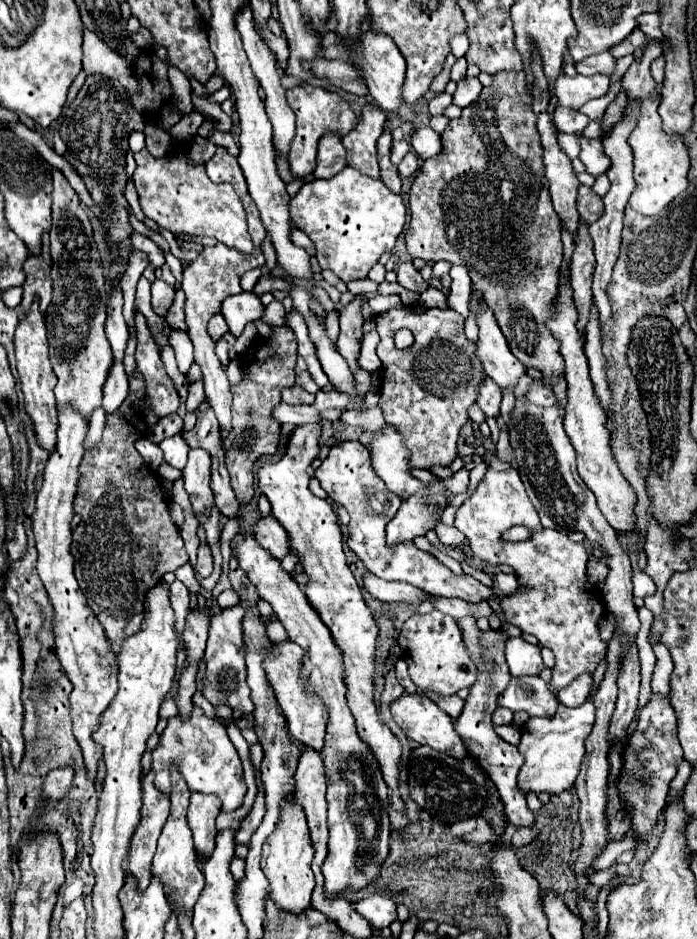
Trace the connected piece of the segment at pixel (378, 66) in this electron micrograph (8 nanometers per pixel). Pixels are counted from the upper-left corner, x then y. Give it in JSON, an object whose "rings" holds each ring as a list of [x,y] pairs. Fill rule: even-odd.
{"rings":[[[365,32],[361,36],[361,56],[363,56],[363,66],[359,66],[363,70],[363,78],[367,80],[369,86],[369,94],[375,98],[375,102],[379,104],[381,110],[385,112],[397,112],[405,100],[403,100],[403,80],[405,80],[405,70],[407,70],[407,62],[403,60],[403,54],[399,52],[399,48],[395,46],[395,42],[385,36],[385,34],[373,34],[373,32]]]}

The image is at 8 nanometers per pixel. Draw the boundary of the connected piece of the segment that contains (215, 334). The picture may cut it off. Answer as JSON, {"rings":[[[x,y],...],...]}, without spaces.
{"rings":[[[215,314],[215,318],[211,318],[211,320],[209,320],[207,332],[209,332],[209,336],[211,336],[213,340],[219,340],[227,330],[229,330],[229,328],[227,328],[227,324],[225,324],[223,314]]]}

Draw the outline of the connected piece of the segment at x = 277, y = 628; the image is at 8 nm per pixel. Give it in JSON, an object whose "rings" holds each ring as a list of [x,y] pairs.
{"rings":[[[271,620],[271,624],[267,624],[267,632],[269,632],[269,638],[273,644],[287,642],[287,632],[279,620]]]}

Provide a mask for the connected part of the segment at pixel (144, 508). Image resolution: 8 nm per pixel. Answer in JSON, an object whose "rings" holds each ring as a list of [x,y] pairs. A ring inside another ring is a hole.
{"rings":[[[135,372],[135,376],[129,380],[129,396],[123,402],[123,406],[117,410],[117,414],[107,416],[103,440],[97,444],[97,448],[85,452],[81,466],[79,466],[79,482],[77,482],[77,496],[73,510],[81,516],[79,526],[73,530],[73,544],[71,554],[75,558],[75,576],[77,582],[87,598],[89,608],[93,608],[95,616],[103,624],[107,638],[111,640],[111,648],[119,654],[121,644],[125,640],[123,628],[125,624],[139,612],[145,610],[145,594],[149,588],[153,588],[163,574],[175,572],[179,566],[183,566],[189,558],[183,548],[183,538],[179,534],[179,528],[169,518],[169,502],[159,490],[159,478],[155,472],[145,464],[141,454],[135,450],[135,440],[143,438],[147,434],[147,424],[133,412],[131,402],[135,398],[143,398],[143,380]],[[157,552],[157,566],[153,564],[151,554]]]}

